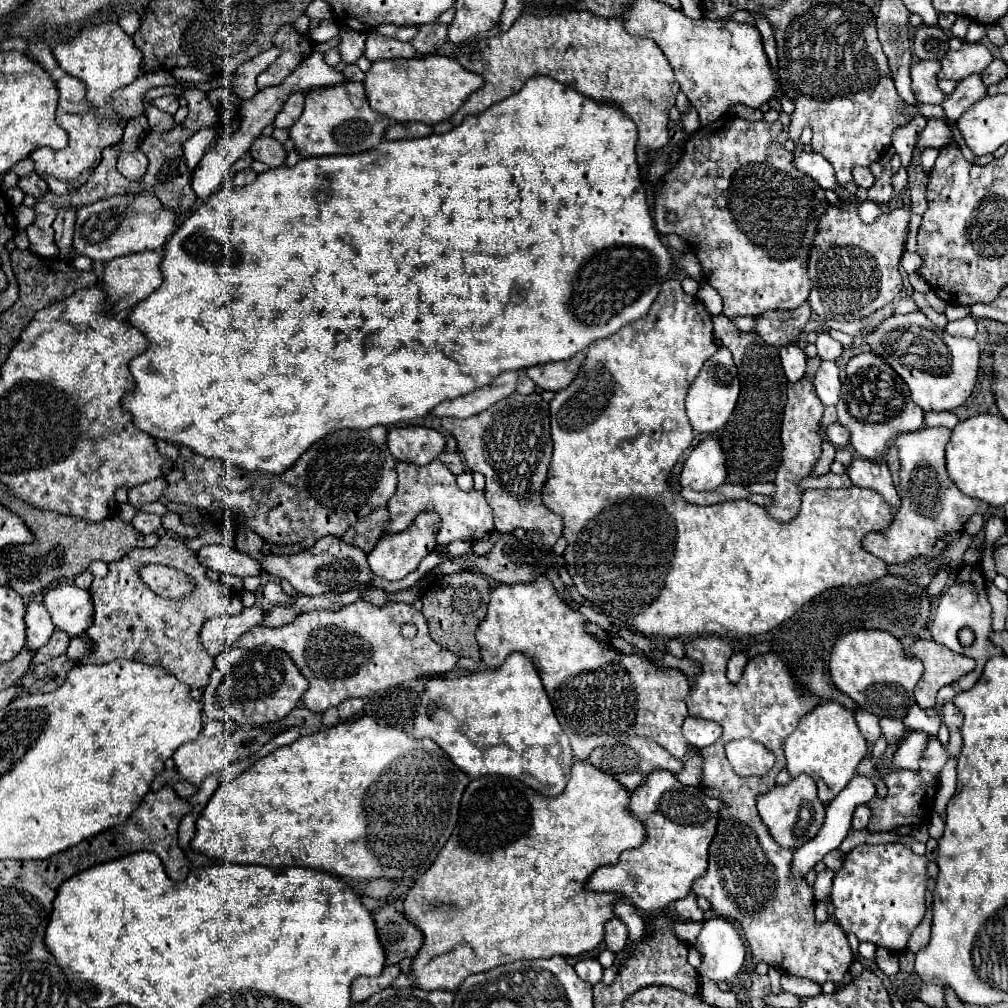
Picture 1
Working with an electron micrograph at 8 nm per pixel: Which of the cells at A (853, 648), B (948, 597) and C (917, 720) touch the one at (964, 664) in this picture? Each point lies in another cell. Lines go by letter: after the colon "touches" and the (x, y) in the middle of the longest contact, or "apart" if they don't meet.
A: touches (921, 676)
B: touches (960, 654)
C: touches (923, 708)

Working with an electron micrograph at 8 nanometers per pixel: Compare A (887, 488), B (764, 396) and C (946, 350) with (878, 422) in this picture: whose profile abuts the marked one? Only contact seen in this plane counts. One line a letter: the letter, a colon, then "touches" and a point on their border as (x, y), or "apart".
A: touches (868, 459)
B: apart
C: touches (899, 377)

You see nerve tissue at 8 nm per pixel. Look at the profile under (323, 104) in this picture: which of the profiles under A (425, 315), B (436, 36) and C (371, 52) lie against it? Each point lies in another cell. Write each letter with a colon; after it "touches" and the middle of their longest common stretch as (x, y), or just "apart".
A: touches (344, 154)
B: apart
C: apart

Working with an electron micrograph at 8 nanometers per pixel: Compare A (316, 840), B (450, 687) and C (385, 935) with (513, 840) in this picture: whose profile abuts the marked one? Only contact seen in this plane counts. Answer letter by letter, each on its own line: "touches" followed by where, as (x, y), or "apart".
A: touches (443, 844)
B: touches (527, 784)
C: touches (419, 929)

